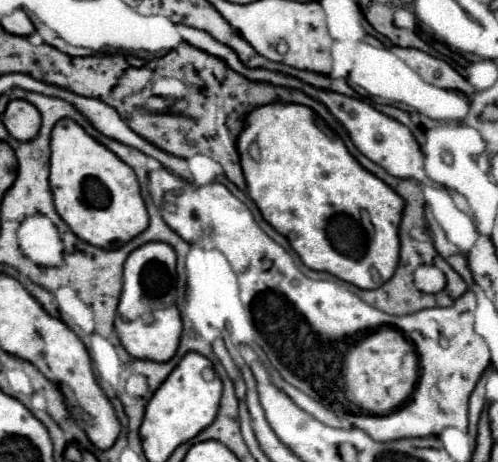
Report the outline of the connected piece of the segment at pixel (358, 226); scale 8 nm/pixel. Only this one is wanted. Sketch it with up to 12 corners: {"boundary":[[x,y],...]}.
{"boundary":[[310,107],[238,137],[248,195],[306,267],[398,267],[402,197]]}

